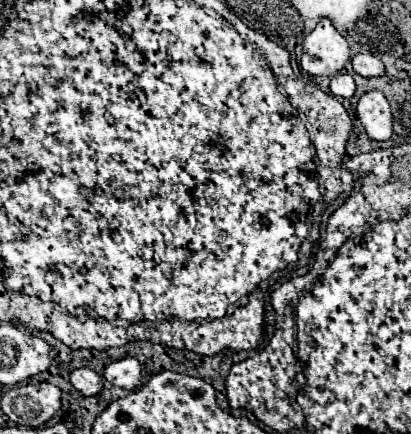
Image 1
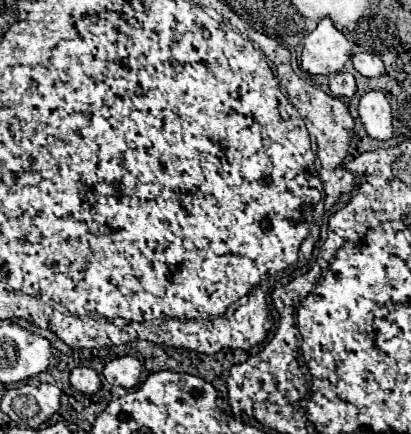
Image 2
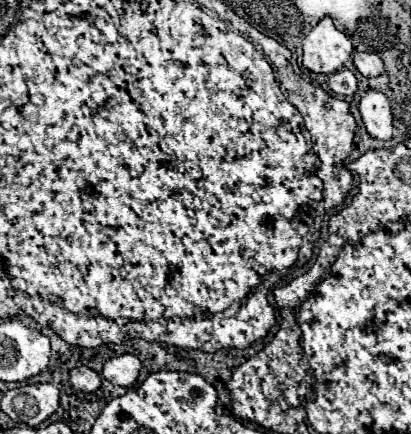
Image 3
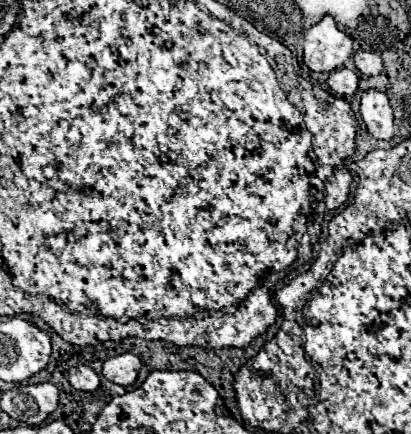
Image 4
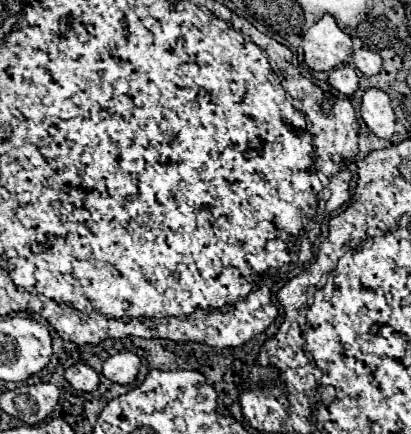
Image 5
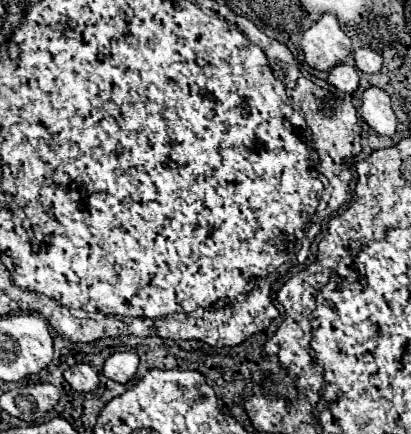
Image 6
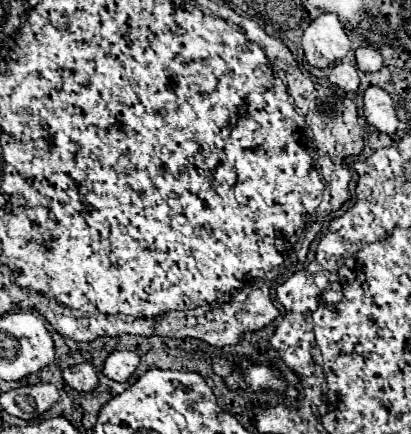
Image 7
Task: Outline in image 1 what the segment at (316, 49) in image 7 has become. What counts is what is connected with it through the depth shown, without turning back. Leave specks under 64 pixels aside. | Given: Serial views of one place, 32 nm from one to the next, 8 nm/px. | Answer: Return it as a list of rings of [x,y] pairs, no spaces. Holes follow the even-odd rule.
[[[322,18],[318,22],[318,26],[304,38],[300,68],[306,74],[312,74],[312,76],[336,76],[340,70],[344,70],[348,60],[350,60],[350,44],[348,44],[348,40],[332,26],[332,22],[328,18]]]

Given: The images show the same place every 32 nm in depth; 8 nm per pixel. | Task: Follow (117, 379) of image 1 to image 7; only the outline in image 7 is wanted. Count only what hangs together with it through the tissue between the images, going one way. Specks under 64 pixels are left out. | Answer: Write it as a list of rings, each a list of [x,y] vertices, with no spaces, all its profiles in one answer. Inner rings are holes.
[[[112,352],[102,368],[102,374],[116,382],[126,382],[138,368],[140,358],[136,352]]]

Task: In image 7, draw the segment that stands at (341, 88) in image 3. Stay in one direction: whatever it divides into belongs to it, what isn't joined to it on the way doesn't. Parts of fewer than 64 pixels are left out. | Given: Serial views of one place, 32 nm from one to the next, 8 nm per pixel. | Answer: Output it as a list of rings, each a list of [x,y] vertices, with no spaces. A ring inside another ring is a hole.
[[[346,60],[342,62],[336,62],[332,68],[330,68],[330,74],[328,74],[328,80],[344,90],[358,90],[358,68]]]

